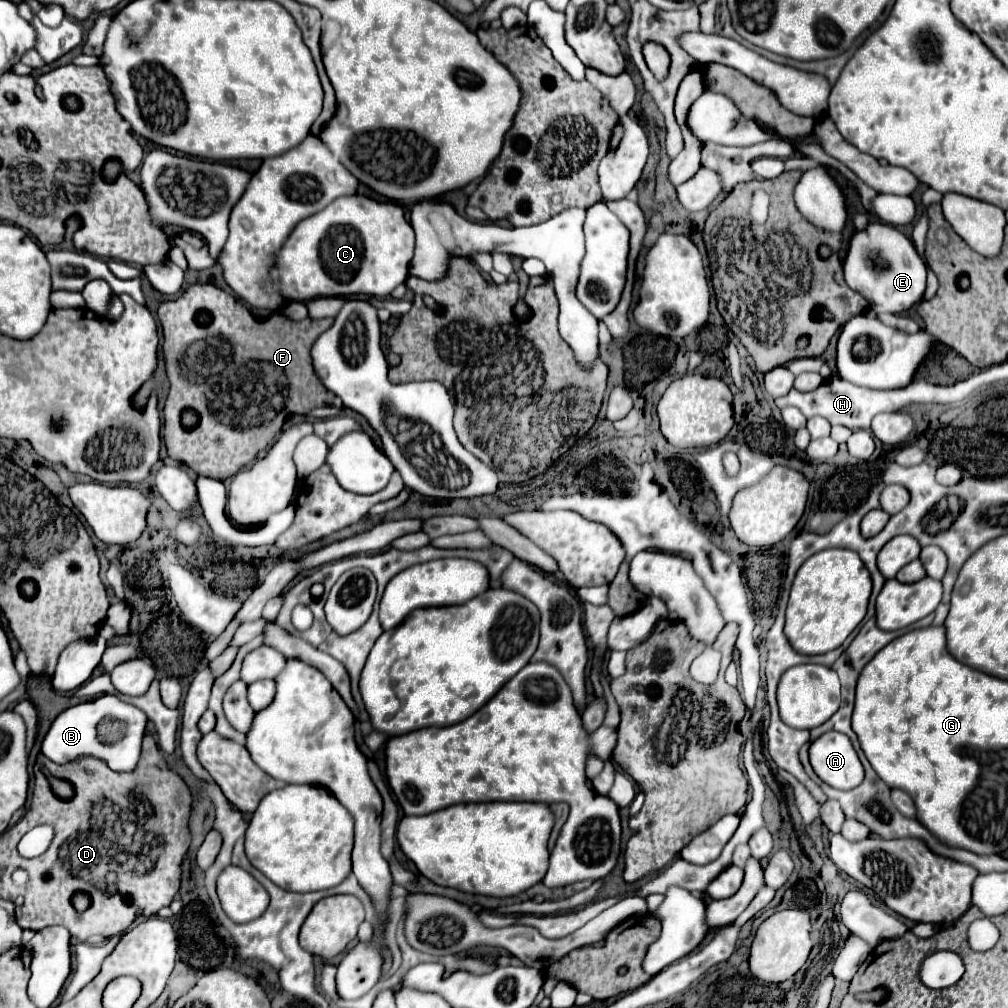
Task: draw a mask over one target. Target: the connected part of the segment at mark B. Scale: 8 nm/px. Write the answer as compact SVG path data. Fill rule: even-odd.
M101 695L93 701L79 703L65 709L51 725L41 751L53 763L69 763L79 757L97 757L117 773L129 773L137 767L141 755L141 741L145 735L147 715L117 695ZM101 743L101 747L97 747Z

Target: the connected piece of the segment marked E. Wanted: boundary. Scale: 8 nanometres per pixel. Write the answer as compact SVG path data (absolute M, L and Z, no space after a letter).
M871 221L867 231L857 231L851 239L845 257L845 281L847 285L861 293L875 313L899 315L909 311L915 303L923 299L925 293L925 265L917 255L911 239L907 239L893 225L881 221Z

